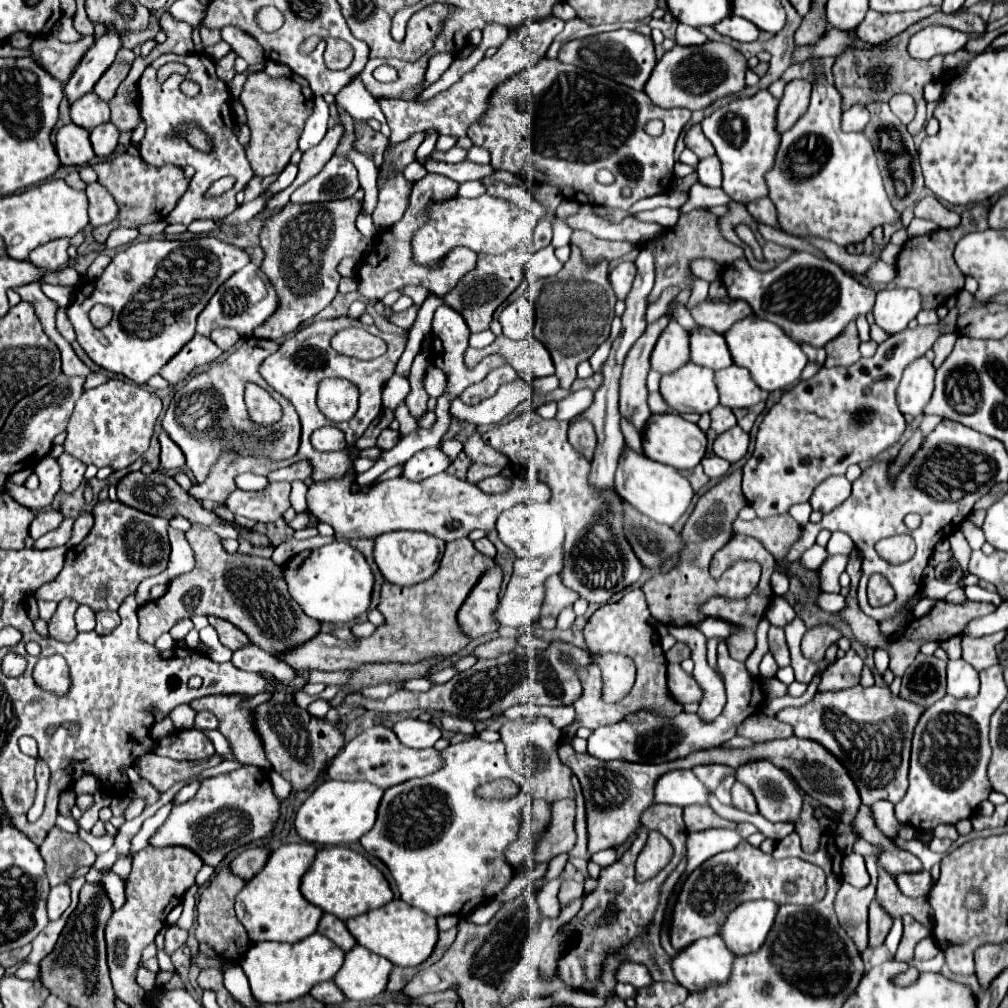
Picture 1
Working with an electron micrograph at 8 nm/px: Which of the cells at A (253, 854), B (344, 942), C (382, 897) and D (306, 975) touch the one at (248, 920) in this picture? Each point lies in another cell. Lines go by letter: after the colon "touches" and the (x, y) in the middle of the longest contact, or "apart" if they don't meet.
A: touches (263, 867)
B: touches (319, 921)
C: touches (302, 893)
D: touches (286, 942)

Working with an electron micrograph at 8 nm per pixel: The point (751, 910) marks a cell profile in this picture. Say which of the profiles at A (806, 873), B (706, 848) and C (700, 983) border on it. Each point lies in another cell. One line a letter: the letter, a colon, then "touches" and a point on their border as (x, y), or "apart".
A: touches (743, 903)
B: apart
C: touches (726, 945)

